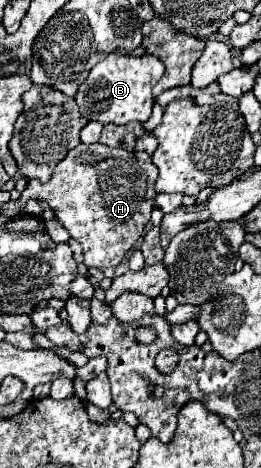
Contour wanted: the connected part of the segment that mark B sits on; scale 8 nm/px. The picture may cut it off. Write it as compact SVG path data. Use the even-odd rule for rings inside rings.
M111 53L109 57L103 57L89 71L89 77L83 81L81 89L77 89L75 101L77 101L83 117L87 117L91 121L99 121L103 125L105 123L125 125L131 121L145 123L151 115L151 105L153 105L151 89L163 73L165 73L165 67L155 55L131 57L131 55Z

